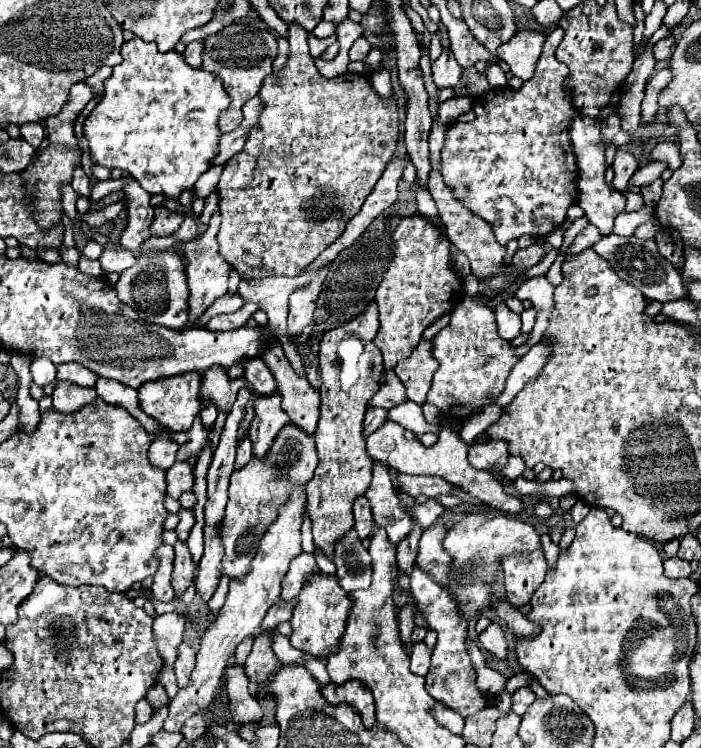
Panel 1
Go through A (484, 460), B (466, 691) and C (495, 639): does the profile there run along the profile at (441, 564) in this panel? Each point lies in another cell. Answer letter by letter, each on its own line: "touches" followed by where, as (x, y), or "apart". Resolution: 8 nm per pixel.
A: apart
B: touches (430, 577)
C: apart

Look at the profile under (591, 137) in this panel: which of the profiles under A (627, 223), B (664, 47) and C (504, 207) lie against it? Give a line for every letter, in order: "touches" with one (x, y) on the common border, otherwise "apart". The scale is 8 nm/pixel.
A: touches (615, 219)
B: apart
C: touches (575, 158)

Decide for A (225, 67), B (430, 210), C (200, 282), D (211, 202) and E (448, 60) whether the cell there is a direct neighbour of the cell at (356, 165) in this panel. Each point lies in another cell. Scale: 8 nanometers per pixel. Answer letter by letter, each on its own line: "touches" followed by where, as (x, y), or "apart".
A: touches (262, 82)
B: apart
C: touches (218, 242)
D: touches (219, 200)
E: apart

